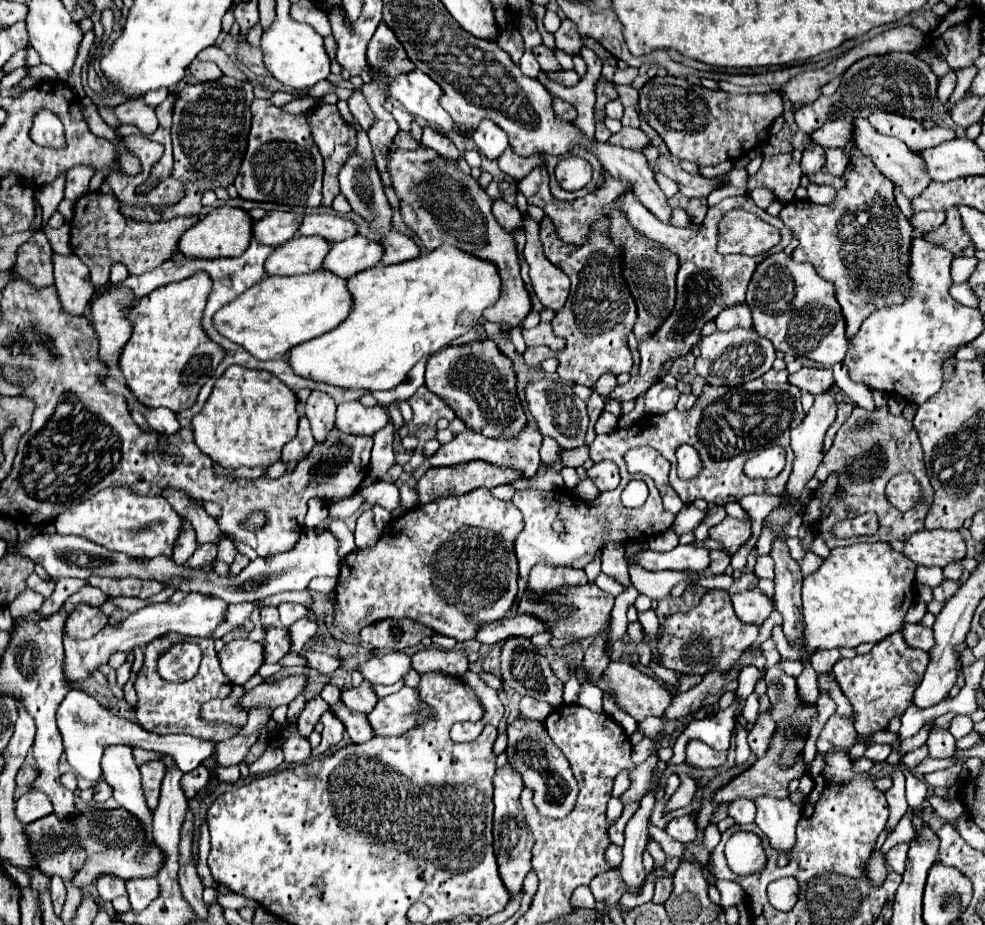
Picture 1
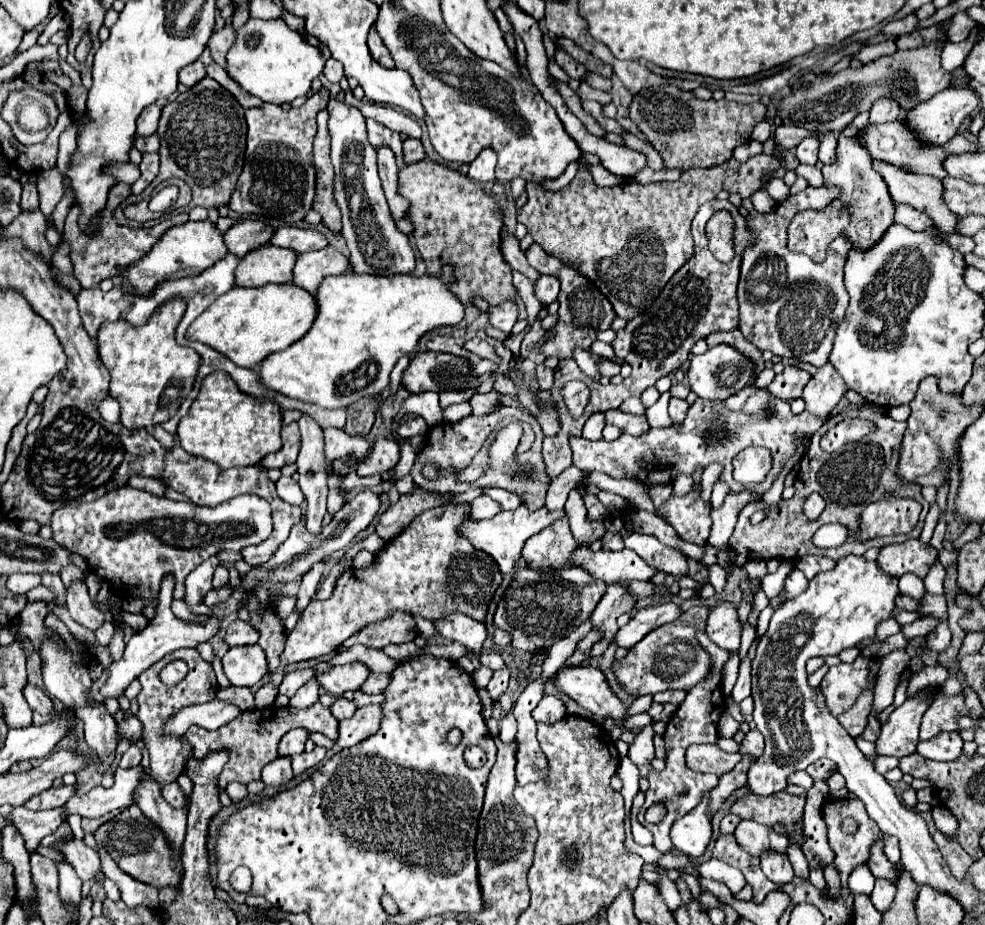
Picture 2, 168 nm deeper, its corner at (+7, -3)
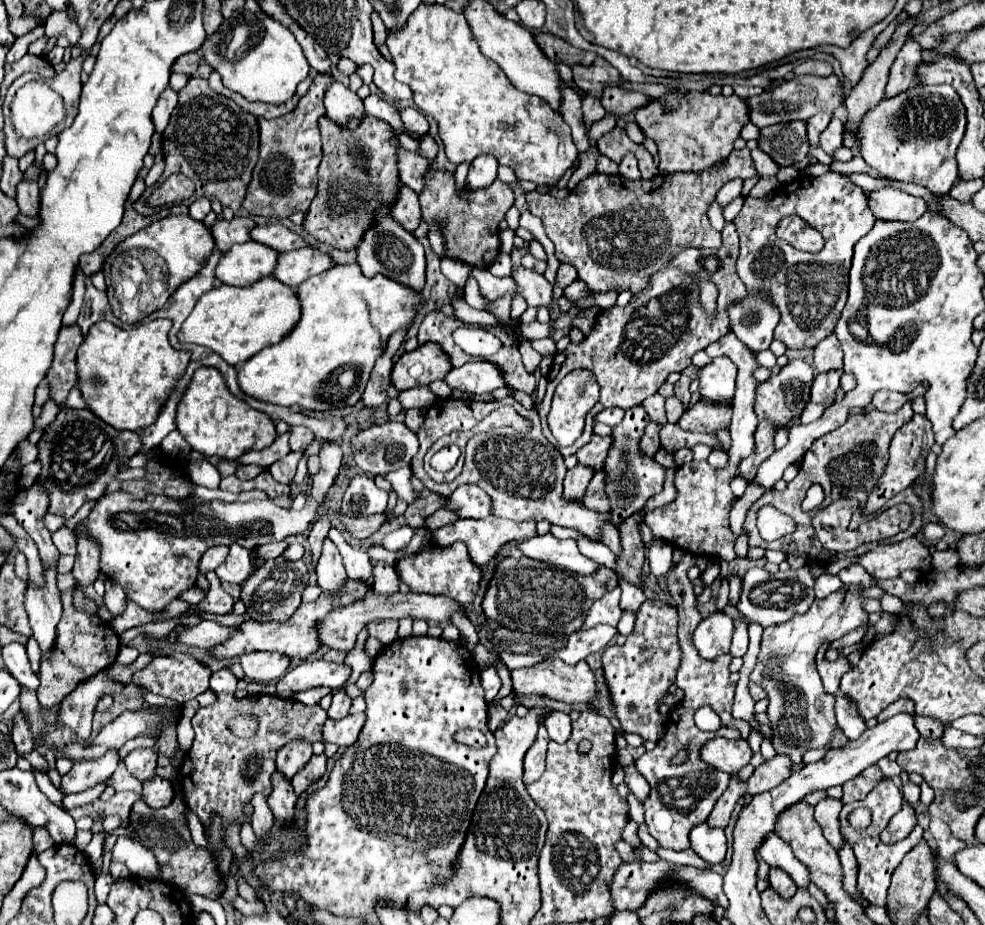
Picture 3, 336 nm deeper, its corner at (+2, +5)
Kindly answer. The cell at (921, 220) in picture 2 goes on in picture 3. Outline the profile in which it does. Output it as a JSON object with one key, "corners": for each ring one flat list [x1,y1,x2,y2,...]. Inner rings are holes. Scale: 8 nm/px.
{"corners":[[876,188,868,192,868,208,878,220,908,222,918,220,926,212,926,202,896,188]]}

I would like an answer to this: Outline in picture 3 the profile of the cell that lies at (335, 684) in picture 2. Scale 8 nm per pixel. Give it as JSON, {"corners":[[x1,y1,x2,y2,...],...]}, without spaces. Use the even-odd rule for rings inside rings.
{"corners":[[304,660,290,672,286,672,276,682,276,694,290,698,292,694,316,686,328,686,332,690,340,690,342,684,348,680,350,668,346,664,334,664,326,660]]}

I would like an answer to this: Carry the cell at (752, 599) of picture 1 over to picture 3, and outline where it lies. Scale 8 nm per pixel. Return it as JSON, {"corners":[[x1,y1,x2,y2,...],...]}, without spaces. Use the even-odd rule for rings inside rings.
{"corners":[[720,612,704,618,694,632,694,646,704,660,714,660,730,650,734,624,732,618]]}

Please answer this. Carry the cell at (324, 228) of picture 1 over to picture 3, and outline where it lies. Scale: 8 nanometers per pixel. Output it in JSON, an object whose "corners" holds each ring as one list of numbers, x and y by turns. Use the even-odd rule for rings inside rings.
{"corners":[[282,224,254,226,254,232,250,232,250,238,274,248,276,252,290,252,290,250,306,246,306,242,298,234,294,234,292,230,288,230]]}

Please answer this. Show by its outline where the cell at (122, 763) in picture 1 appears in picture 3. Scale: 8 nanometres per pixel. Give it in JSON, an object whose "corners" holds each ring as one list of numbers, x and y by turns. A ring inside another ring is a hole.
{"corners":[[56,568,46,570,46,584,42,588,36,588,32,582,28,582,28,590,24,594,24,606,30,618,30,628,34,630,34,638,38,640,42,650,50,650,54,646,56,624,62,614,56,574]]}

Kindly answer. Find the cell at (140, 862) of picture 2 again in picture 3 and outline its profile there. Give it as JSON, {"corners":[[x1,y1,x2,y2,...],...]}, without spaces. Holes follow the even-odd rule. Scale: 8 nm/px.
{"corners":[[176,796,170,806,160,808,160,810,154,810,140,800,132,808,128,828,132,830,132,838,140,840,146,848,150,848,154,852,154,856,158,858,158,862,162,866,162,880,164,882,178,886,186,896,200,894,204,898,216,900,218,892,226,890,226,884,218,884,218,864,214,864,210,852,194,846,194,842,190,838,190,830,182,822,184,808,186,806,184,806,182,796]]}

